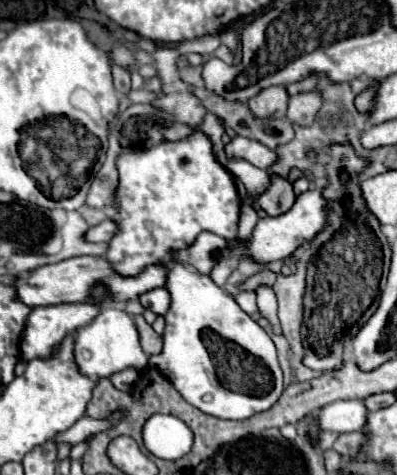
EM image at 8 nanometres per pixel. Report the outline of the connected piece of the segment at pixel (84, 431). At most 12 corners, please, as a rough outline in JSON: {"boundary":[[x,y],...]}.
{"boundary":[[81,417],[73,427],[55,437],[57,443],[77,445],[107,423]]}

